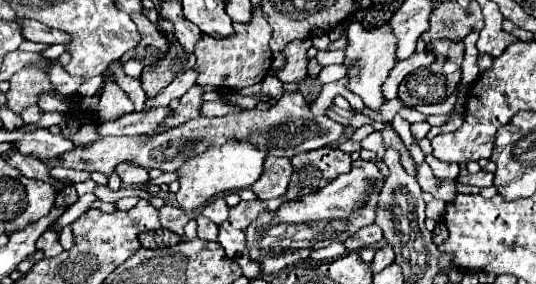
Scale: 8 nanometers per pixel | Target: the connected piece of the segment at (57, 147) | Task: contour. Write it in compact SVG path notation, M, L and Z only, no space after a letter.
M38 128L24 136L20 152L40 160L42 164L48 164L48 162L56 162L60 154L66 154L68 150L74 150L74 148L76 144L72 140L64 136L52 136L48 128Z

